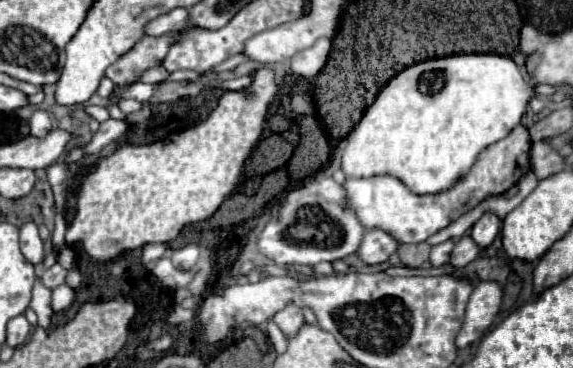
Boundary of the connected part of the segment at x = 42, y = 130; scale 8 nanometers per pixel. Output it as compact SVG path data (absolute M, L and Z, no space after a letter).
M37 109L31 119L29 119L29 125L31 125L31 135L35 137L45 137L51 129L53 129L53 123L51 123L51 115L43 109Z

